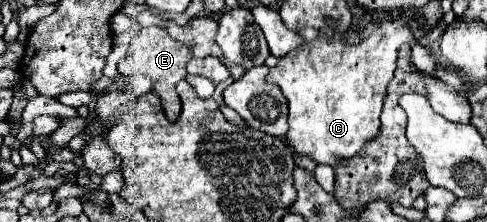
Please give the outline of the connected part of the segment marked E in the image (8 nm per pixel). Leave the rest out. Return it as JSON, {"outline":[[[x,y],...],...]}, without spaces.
{"outline":[[[150,26],[140,28],[138,34],[132,38],[128,54],[118,62],[120,74],[146,74],[154,80],[154,90],[162,100],[162,108],[170,122],[176,122],[180,116],[180,98],[176,92],[176,84],[186,78],[186,62],[192,58],[192,52],[186,44],[174,40],[168,36],[168,32],[162,26]]]}

